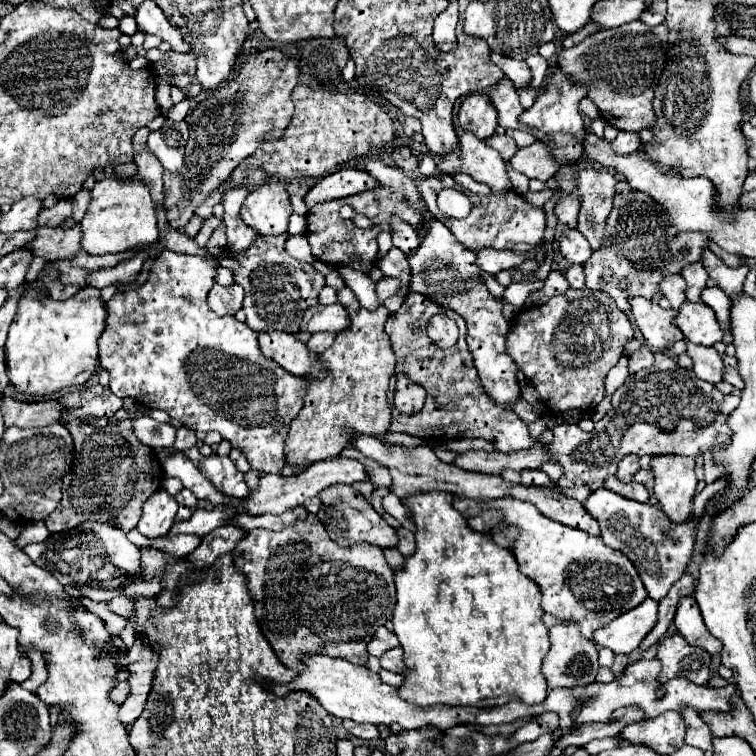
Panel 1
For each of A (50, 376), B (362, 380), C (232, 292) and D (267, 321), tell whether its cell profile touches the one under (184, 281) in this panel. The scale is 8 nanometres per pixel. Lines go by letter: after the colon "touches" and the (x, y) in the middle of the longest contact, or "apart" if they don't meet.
A: touches (102, 333)
B: touches (294, 417)
C: touches (212, 309)
D: touches (250, 328)

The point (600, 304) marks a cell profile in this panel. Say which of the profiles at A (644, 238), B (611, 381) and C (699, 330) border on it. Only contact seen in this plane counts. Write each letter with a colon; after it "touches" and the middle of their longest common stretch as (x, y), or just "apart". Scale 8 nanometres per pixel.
A: touches (608, 295)
B: touches (608, 372)
C: apart

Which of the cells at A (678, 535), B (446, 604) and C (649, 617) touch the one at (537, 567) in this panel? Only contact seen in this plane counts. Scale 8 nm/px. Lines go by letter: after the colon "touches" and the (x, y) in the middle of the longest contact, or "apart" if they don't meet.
A: touches (628, 559)
B: touches (530, 579)
C: touches (617, 615)

